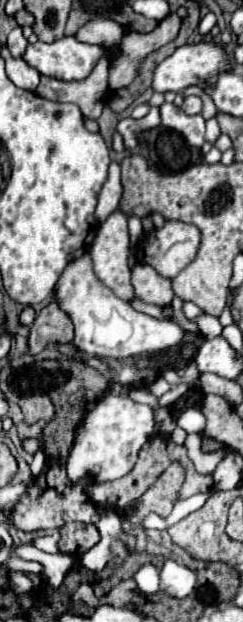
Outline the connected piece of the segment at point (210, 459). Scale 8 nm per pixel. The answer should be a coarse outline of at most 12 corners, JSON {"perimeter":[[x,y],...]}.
{"perimeter":[[190,443],[188,457],[198,473],[212,475],[224,449],[204,453]]}

